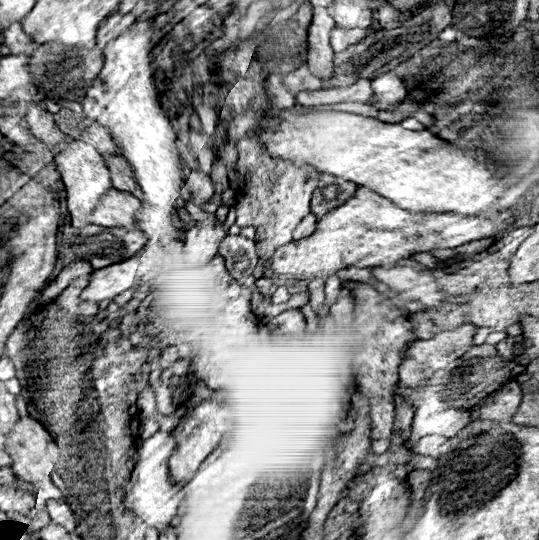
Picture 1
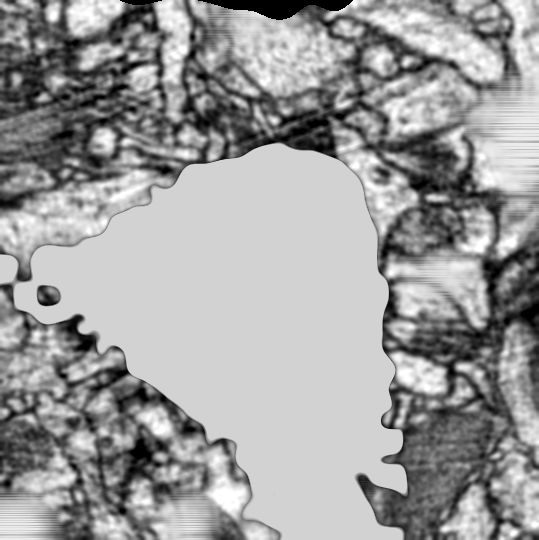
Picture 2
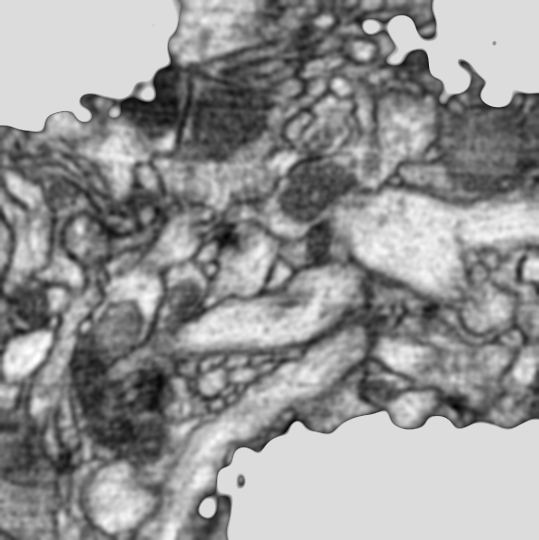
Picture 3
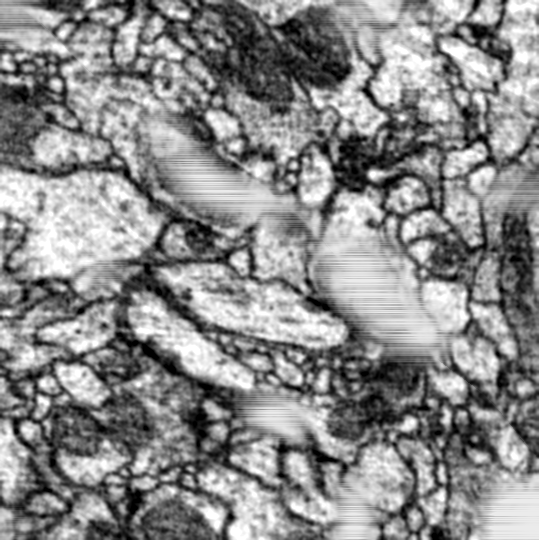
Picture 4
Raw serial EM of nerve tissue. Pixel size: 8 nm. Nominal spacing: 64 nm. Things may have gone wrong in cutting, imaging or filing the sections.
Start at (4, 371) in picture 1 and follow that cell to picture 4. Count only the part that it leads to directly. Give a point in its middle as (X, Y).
(525, 390)

